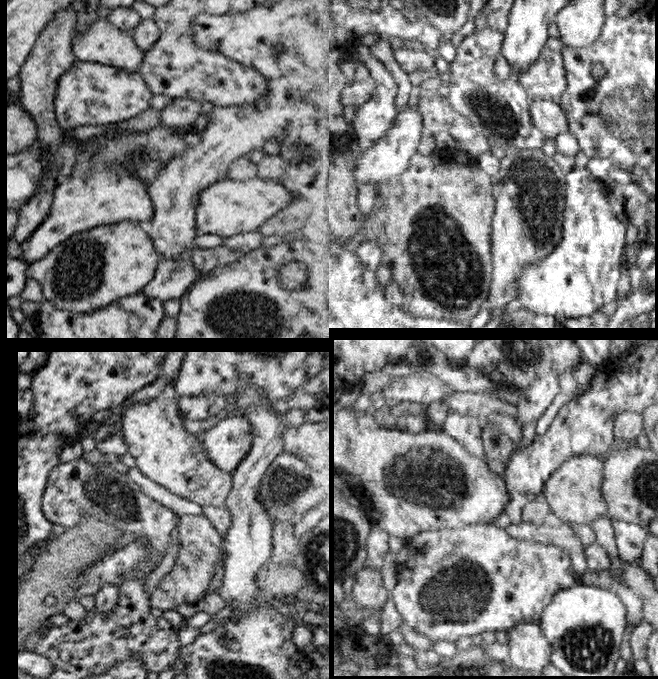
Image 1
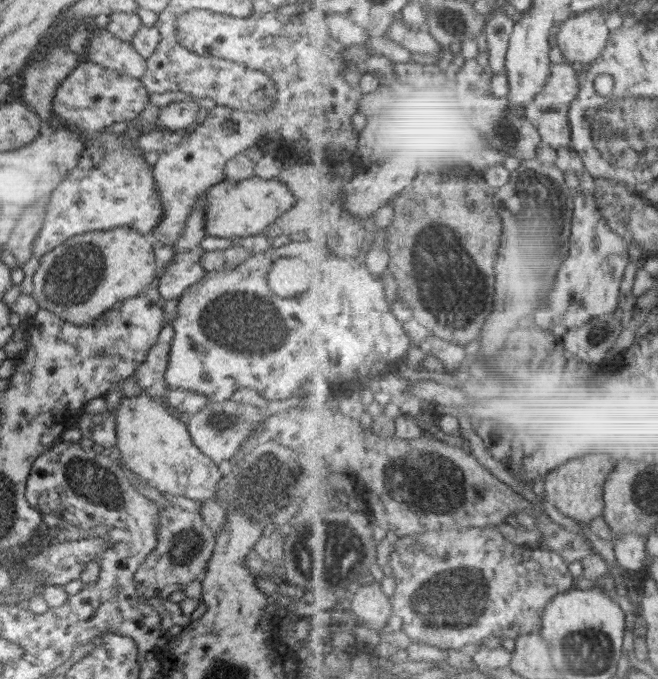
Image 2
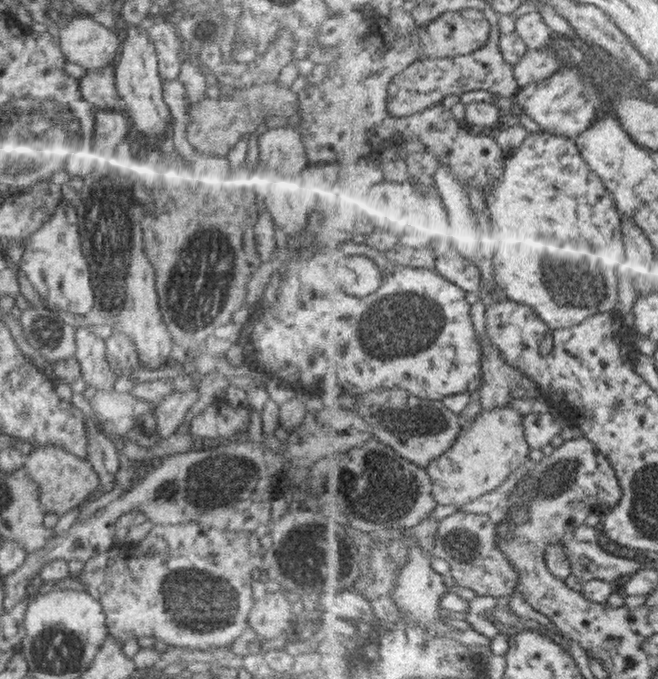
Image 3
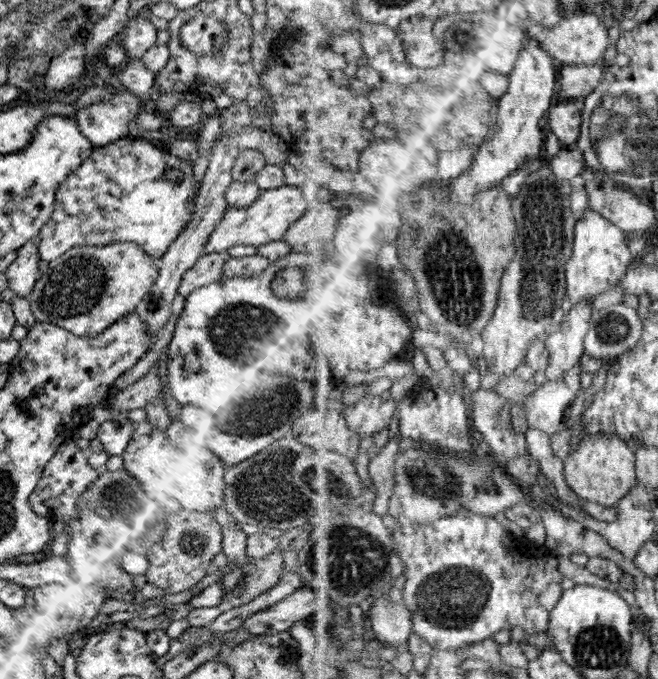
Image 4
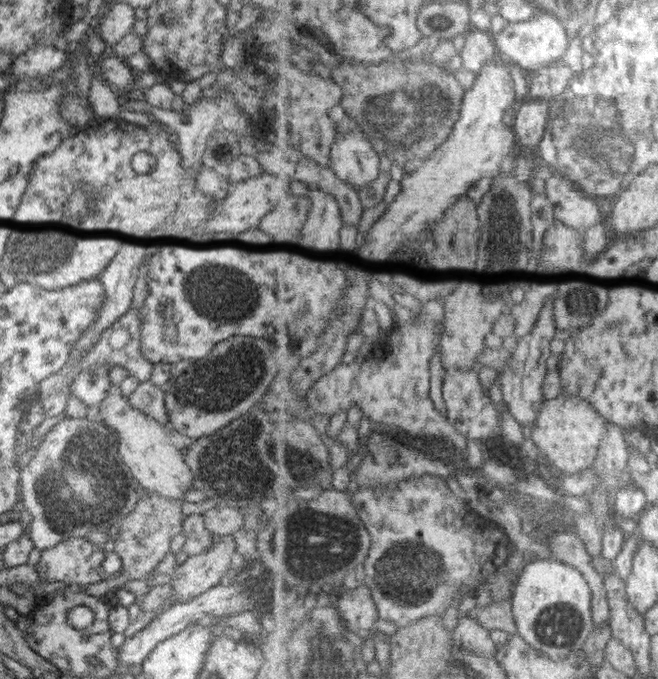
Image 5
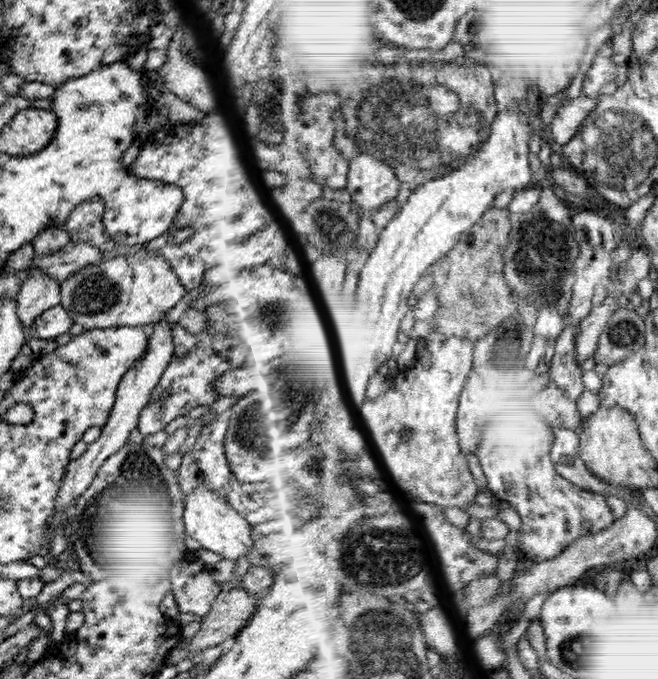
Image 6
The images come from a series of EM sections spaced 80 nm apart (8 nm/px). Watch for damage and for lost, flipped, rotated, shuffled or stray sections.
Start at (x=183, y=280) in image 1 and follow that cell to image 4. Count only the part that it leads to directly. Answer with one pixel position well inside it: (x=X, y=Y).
(x=208, y=269)

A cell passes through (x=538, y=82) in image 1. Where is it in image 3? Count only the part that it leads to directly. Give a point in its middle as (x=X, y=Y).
(x=95, y=88)

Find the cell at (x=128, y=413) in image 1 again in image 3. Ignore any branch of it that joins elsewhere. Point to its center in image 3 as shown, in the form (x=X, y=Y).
(x=494, y=445)

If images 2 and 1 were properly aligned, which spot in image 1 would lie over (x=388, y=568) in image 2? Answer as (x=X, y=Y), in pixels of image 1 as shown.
(x=392, y=565)

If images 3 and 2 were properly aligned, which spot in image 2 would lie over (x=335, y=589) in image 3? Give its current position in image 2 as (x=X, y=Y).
(x=314, y=591)

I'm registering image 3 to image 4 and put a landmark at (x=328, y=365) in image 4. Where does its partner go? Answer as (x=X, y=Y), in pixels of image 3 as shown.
(x=325, y=369)

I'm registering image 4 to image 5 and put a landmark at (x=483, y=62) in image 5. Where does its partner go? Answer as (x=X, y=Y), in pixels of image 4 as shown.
(x=522, y=65)

